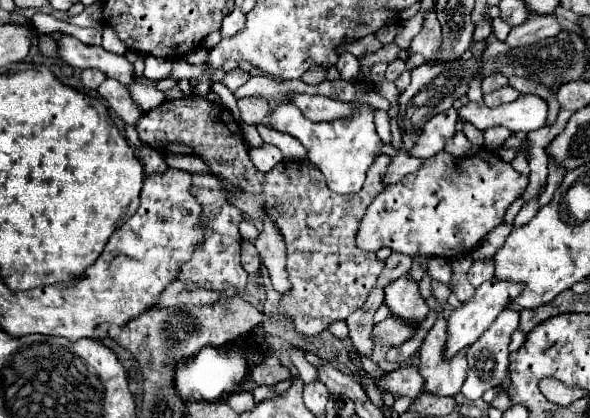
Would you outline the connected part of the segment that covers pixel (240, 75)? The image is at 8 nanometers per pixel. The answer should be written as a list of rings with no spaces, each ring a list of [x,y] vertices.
[[[236,67],[236,69],[232,69],[230,73],[226,73],[226,77],[222,79],[222,83],[224,83],[230,91],[236,91],[236,89],[238,89],[240,85],[244,85],[248,79],[250,79],[250,73],[244,71],[244,69],[240,69],[240,67]]]

